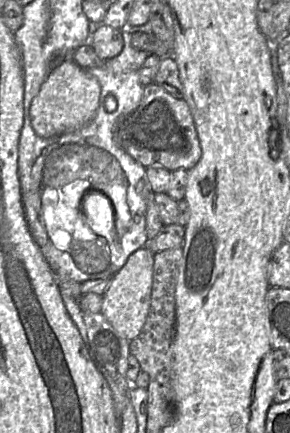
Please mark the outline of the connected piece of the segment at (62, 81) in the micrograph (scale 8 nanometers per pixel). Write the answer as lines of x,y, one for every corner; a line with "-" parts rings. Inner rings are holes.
73,59
64,60
51,69
31,102
29,115
35,133
42,138
50,138
80,130
95,118
100,95
101,86
95,76

